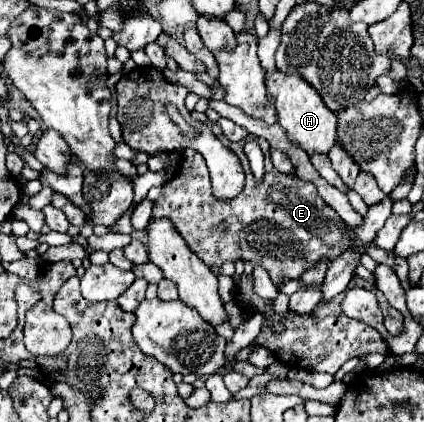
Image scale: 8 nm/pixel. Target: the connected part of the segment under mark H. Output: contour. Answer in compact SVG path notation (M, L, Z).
M274 71L266 79L266 87L270 87L270 95L276 99L278 123L286 129L288 137L298 143L308 155L328 153L336 143L336 115L326 107L318 91L300 75L286 75L282 71Z

